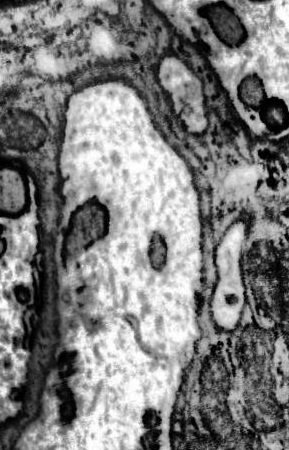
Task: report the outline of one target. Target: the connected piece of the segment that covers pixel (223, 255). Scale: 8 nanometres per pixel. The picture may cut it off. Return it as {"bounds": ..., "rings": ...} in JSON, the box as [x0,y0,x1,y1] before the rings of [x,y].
{"bounds":[212,213,250,331],"rings":[[[242,213],[224,233],[224,237],[220,239],[218,247],[216,247],[216,267],[218,267],[218,283],[212,295],[212,321],[224,329],[224,331],[232,331],[236,329],[240,315],[242,315],[242,307],[246,303],[244,297],[244,283],[242,283],[242,269],[240,269],[240,261],[242,261],[242,247],[246,241],[246,233],[248,233],[248,223],[250,223],[250,215]]]}

